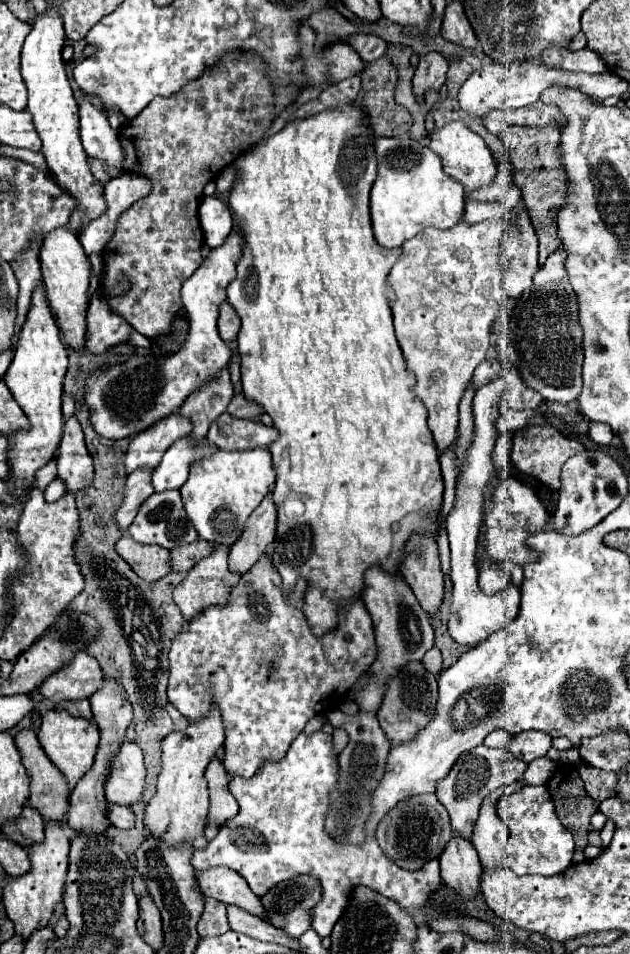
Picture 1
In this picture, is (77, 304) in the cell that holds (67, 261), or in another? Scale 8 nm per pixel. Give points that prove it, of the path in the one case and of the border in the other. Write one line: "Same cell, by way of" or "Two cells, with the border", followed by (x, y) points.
Same cell, by way of (75, 283)

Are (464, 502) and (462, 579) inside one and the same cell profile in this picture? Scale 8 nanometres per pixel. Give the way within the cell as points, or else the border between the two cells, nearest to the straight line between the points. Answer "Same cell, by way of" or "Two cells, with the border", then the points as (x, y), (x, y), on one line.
Same cell, by way of (458, 574)

